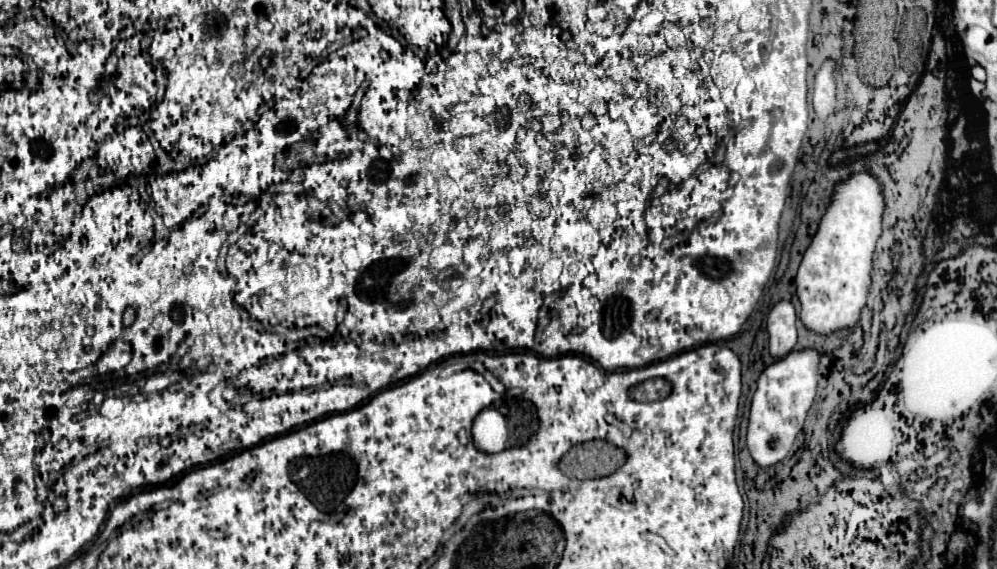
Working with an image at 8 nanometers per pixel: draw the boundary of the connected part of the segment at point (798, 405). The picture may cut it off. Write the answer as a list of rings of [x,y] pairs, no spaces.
[[[791,351],[787,357],[775,361],[775,365],[769,365],[757,379],[757,391],[751,401],[747,427],[747,447],[757,465],[771,467],[789,455],[795,437],[805,423],[807,411],[815,401],[817,363],[819,357],[815,351]]]

